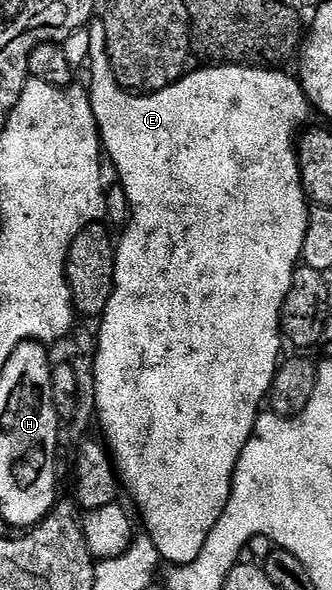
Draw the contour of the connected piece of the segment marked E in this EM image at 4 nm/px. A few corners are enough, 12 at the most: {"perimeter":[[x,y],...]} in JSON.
{"perimeter":[[90,24],[131,220],[97,423],[197,561],[309,225],[283,69],[152,95]]}

